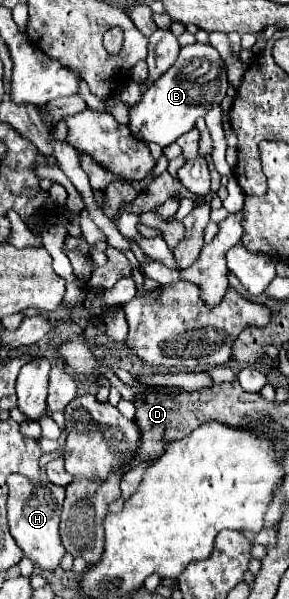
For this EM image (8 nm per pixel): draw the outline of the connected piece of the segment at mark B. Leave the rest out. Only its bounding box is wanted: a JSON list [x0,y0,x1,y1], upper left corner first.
[129,44,229,146]

